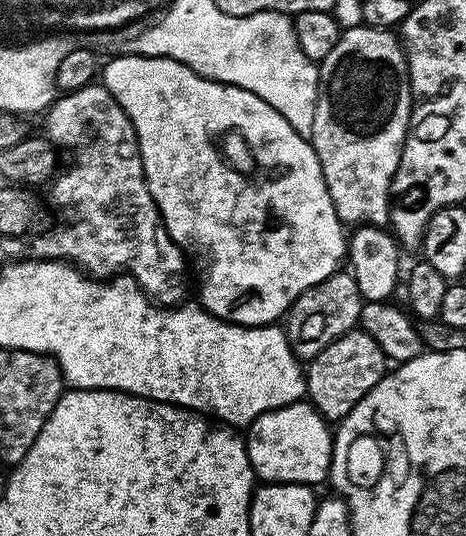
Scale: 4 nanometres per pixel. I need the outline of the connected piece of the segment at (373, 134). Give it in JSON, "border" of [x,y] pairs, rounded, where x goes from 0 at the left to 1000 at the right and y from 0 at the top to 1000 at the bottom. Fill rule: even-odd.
{"border":[[[764,45],[751,52],[734,54],[727,75],[719,82],[719,90],[710,90],[710,97],[702,97],[702,104],[685,119],[685,136],[680,140],[680,192],[676,194],[676,231],[667,263],[672,280],[680,285],[680,297],[689,308],[689,319],[697,330],[697,341],[706,353],[710,373],[719,381],[719,396],[732,407],[734,416],[747,418],[751,424],[768,422],[809,422],[824,424],[835,410],[835,353],[843,341],[848,321],[856,313],[856,299],[861,297],[861,276],[869,269],[869,254],[878,246],[878,220],[886,215],[886,164],[878,149],[878,121],[869,110],[867,84],[843,56],[815,56],[803,49],[781,45]]]}

